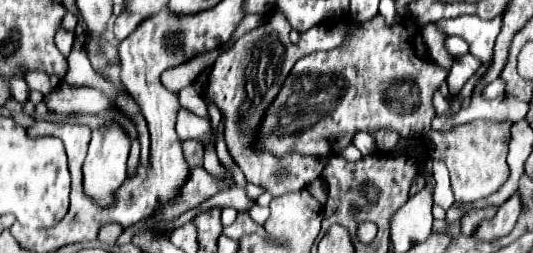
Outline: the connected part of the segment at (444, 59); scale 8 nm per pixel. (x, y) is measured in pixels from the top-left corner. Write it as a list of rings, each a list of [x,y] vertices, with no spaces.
[[[428,23],[428,25],[422,27],[422,37],[424,37],[424,43],[426,43],[426,47],[428,47],[430,57],[432,57],[442,69],[450,71],[452,65],[454,65],[454,57],[448,53],[448,49],[446,49],[446,45],[444,45],[444,41],[446,41],[448,35],[446,35],[444,31],[440,31],[440,29],[436,27],[436,23]]]

